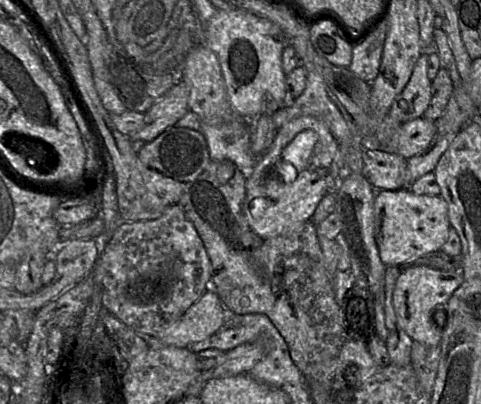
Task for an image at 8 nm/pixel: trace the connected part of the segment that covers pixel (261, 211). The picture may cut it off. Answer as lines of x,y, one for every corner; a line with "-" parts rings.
312,116
294,118
277,130
271,147
247,177
244,216
262,238
297,231
311,220
324,196
336,189
341,176
341,149
327,125

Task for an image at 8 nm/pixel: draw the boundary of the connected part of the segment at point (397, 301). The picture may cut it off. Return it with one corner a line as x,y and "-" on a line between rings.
418,265
402,270
393,292
393,305
400,327
415,342
428,346
440,346
447,323
447,303
463,283
462,269
438,270

